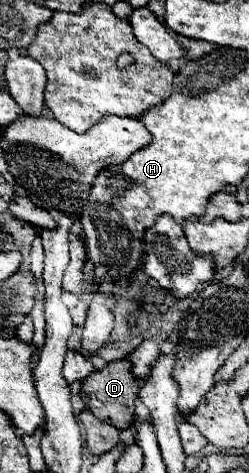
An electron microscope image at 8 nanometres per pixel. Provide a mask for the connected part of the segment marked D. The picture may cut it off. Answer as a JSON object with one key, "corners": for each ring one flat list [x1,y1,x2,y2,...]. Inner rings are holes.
{"corners":[[111,361,103,369,93,371,85,381,81,381,81,399,85,401,85,407,101,421,107,421,115,425,117,429,131,427,133,411,135,411,135,397,139,395,139,385,135,383,135,377,131,375,131,361]]}

